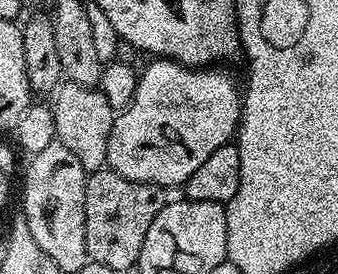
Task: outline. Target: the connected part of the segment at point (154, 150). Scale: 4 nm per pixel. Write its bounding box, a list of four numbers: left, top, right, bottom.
[107,57,243,189]

